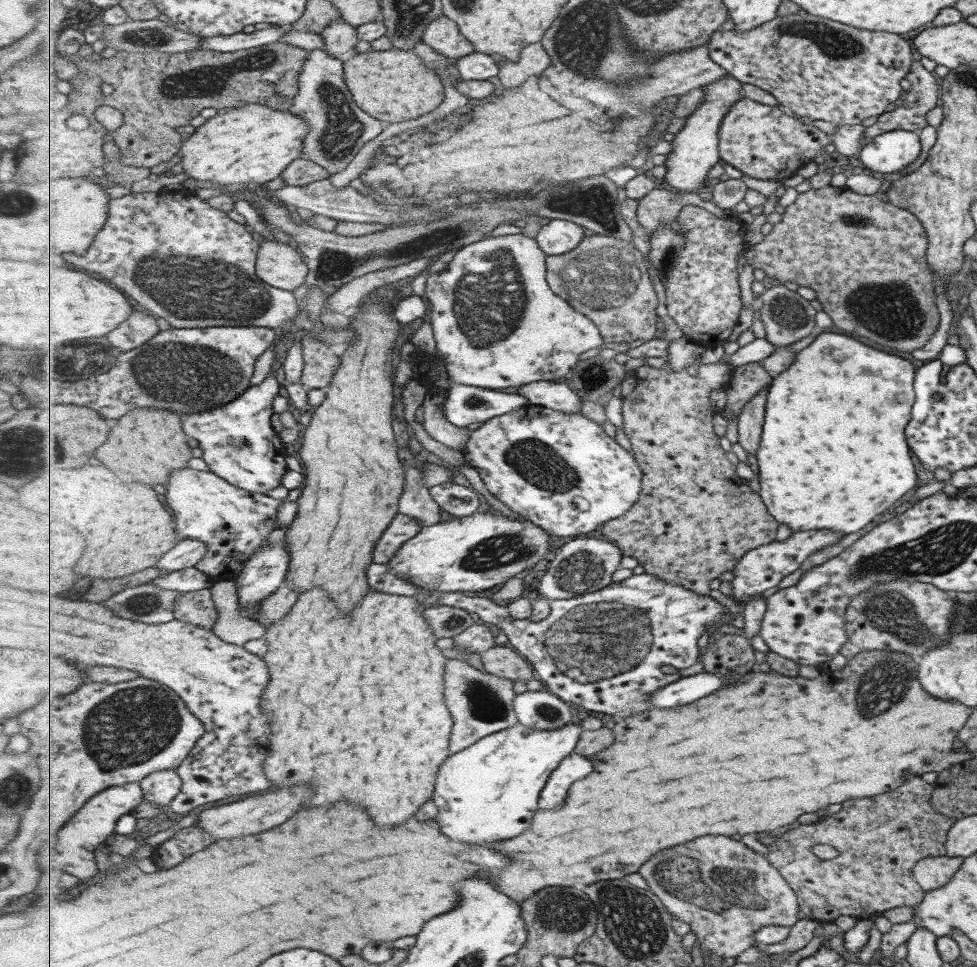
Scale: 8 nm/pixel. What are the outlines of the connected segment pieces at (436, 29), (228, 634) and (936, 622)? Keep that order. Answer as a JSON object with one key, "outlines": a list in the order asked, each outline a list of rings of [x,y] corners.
{"outlines":[[[[445,14],[429,24],[421,39],[423,43],[445,54],[453,61],[476,52],[472,41],[463,36],[459,25]]],[[[236,580],[218,581],[211,590],[217,610],[217,620],[211,629],[221,640],[241,646],[247,641],[266,636],[267,628],[263,623],[242,616]]],[[[891,580],[877,582],[870,591],[853,596],[845,608],[847,642],[839,648],[839,653],[846,658],[861,654],[863,651],[883,650],[909,654],[917,663],[931,645],[945,644],[951,636],[949,626],[953,618],[955,595],[943,592],[932,584],[915,580]]]]}

